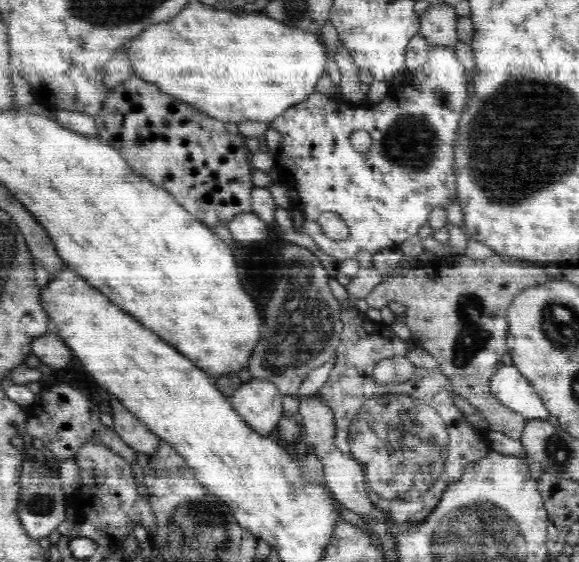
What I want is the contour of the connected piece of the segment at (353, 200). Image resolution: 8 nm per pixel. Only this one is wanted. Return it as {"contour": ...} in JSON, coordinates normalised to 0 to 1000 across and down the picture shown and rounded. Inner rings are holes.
{"contour":[[[746,82],[739,93],[737,112],[731,112],[731,119],[724,126],[713,128],[703,148],[696,148],[693,155],[674,162],[670,171],[655,183],[622,185],[620,189],[603,189],[591,178],[566,174],[565,169],[544,162],[527,180],[492,194],[487,205],[482,205],[472,217],[470,228],[487,240],[487,258],[477,272],[475,304],[480,308],[480,322],[484,329],[496,336],[506,368],[523,375],[525,395],[518,406],[520,418],[530,418],[537,429],[544,429],[544,436],[560,447],[565,454],[577,457],[584,466],[599,461],[611,461],[620,454],[620,447],[629,443],[648,456],[651,447],[689,445],[693,432],[701,431],[710,420],[720,418],[720,407],[731,399],[739,397],[743,379],[755,368],[772,370],[777,363],[791,358],[788,311],[786,311],[786,276],[784,260],[791,244],[794,214],[800,206],[800,194],[805,189],[807,174],[812,173],[813,144],[805,133],[800,114],[789,103],[784,85],[769,82]],[[613,233],[634,233],[642,247],[642,258],[634,272],[617,272],[610,258],[606,258],[604,244]],[[561,375],[575,375],[584,379],[603,406],[603,422],[599,425],[575,427],[561,420],[558,407],[551,402],[547,390],[554,379]]]}

